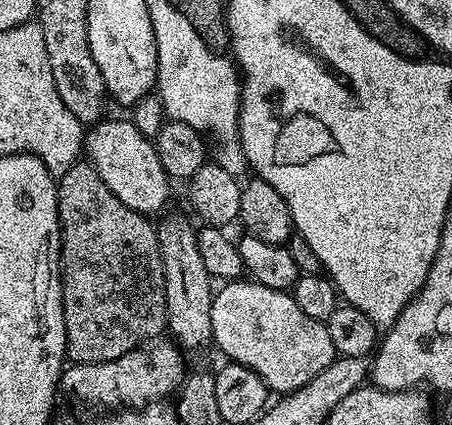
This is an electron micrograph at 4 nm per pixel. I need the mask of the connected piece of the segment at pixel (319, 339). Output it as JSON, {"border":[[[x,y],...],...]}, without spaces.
{"border":[[[236,280],[223,285],[220,285],[214,291],[211,299],[211,337],[214,345],[219,345],[219,350],[224,354],[224,359],[241,364],[246,370],[251,370],[261,379],[261,381],[267,386],[268,391],[274,392],[276,395],[282,396],[284,394],[290,394],[292,390],[299,390],[305,384],[309,384],[316,378],[317,375],[325,368],[329,368],[329,364],[335,361],[337,355],[335,352],[335,345],[333,340],[329,340],[329,332],[326,325],[317,320],[313,320],[309,316],[305,316],[305,312],[301,312],[301,308],[297,308],[294,297],[288,291],[274,290],[273,288],[265,288],[260,282],[252,282],[250,280]]]}

